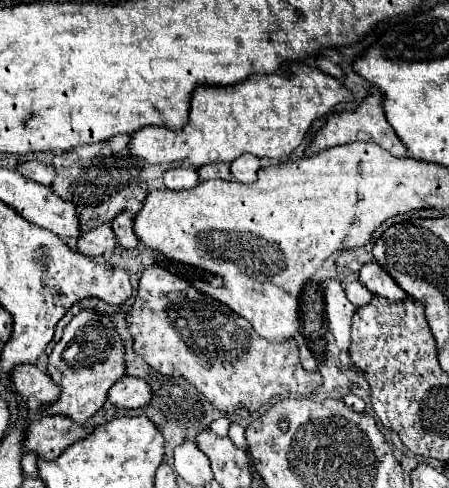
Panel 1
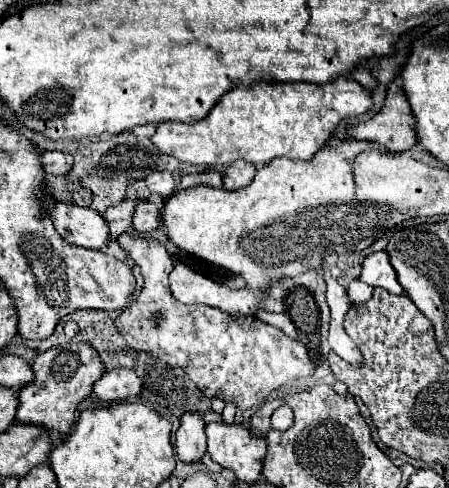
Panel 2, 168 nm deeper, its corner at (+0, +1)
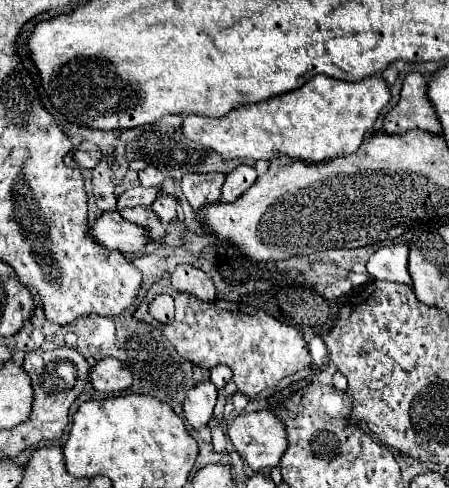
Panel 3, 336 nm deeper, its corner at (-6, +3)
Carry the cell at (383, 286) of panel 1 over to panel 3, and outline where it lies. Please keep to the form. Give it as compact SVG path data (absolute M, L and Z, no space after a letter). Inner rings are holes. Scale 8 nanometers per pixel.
M384 246L376 250L368 260L368 272L376 280L392 280L400 284L410 284L408 274L408 246Z

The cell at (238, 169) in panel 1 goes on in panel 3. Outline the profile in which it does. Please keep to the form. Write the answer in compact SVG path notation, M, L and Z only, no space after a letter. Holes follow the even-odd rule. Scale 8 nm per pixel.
M248 164L236 166L230 174L226 174L226 182L222 186L222 200L234 202L256 182L256 178L258 178L258 172L252 166Z

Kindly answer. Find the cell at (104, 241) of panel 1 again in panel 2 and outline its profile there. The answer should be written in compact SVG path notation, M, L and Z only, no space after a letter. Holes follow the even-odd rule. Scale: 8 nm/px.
M124 200L116 206L110 206L106 212L104 212L104 218L108 222L108 228L110 228L110 238L116 240L118 234L122 234L122 230L130 230L132 228L132 216L134 216L134 208L140 200Z

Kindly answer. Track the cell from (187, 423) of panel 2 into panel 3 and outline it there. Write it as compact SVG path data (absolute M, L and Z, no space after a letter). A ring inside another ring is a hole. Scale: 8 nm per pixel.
M202 382L190 388L184 400L184 416L192 430L198 432L200 428L208 426L208 422L212 420L212 410L216 406L216 398L218 392L212 382Z

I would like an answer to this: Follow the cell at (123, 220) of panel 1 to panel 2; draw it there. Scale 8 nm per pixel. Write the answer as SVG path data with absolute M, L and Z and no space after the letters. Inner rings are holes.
M142 200L136 206L132 228L142 232L142 234L152 234L158 228L158 224L160 224L160 206Z

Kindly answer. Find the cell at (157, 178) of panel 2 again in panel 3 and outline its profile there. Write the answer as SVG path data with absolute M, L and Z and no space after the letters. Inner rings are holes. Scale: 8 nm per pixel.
M146 166L142 172L138 172L138 180L144 188L160 188L164 182L164 174L154 166Z

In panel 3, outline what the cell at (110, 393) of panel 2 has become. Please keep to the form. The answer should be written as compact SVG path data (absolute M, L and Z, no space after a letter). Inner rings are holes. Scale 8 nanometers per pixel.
M104 358L92 368L90 382L98 392L120 394L132 386L132 372L120 360Z

